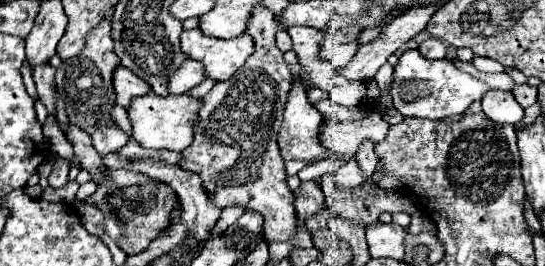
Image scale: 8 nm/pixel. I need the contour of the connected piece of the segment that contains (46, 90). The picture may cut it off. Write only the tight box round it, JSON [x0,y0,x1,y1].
[34,63,56,115]

